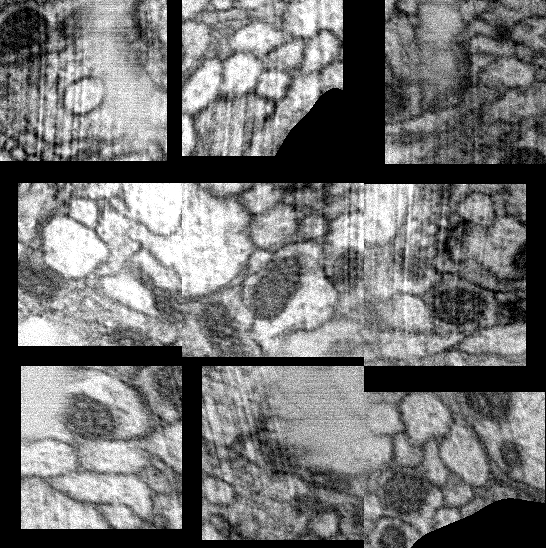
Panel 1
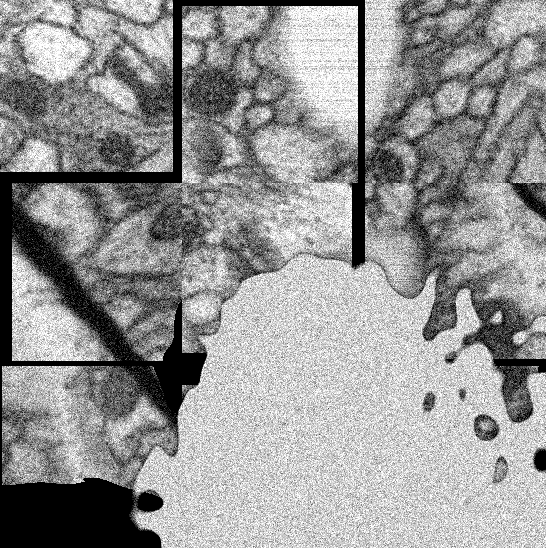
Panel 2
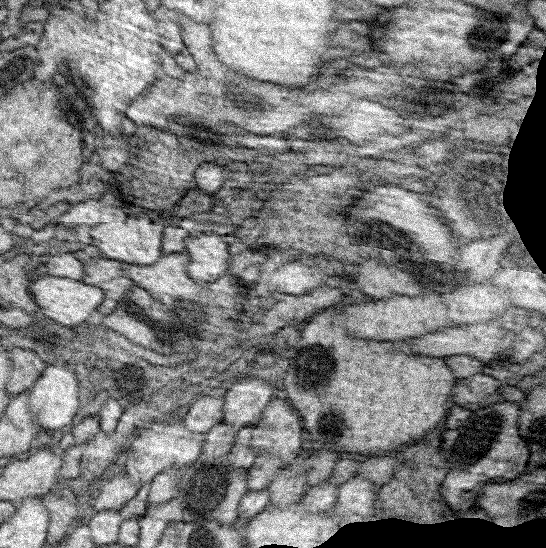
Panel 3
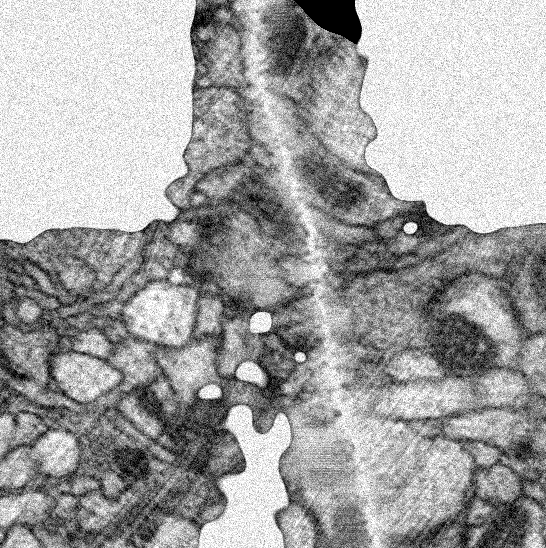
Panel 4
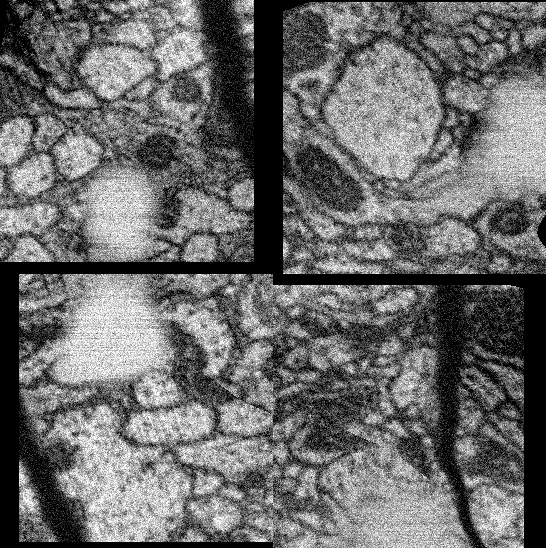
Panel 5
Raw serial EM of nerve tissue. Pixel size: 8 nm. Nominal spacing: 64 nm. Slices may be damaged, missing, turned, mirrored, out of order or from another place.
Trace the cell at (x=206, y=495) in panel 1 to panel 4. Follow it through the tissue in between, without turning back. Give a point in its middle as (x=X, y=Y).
(x=183, y=234)

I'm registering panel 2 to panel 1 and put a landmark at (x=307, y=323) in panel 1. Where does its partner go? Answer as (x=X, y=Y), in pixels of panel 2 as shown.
(x=156, y=422)

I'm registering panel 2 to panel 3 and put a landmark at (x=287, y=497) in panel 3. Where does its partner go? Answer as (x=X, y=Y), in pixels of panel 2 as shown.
(x=293, y=110)

